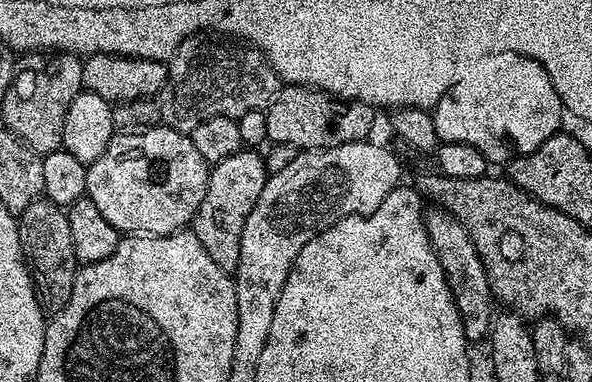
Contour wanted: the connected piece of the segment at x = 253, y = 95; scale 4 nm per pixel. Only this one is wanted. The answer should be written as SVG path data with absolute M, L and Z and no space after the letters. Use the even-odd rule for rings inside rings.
M212 36L182 40L167 67L168 79L158 95L160 120L181 132L191 132L202 120L214 120L214 116L238 119L246 112L264 110L282 86L276 70L258 50Z

